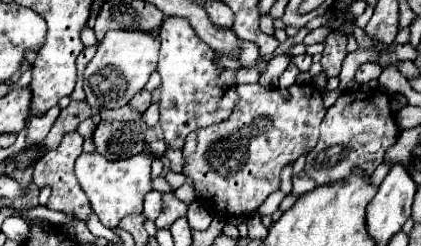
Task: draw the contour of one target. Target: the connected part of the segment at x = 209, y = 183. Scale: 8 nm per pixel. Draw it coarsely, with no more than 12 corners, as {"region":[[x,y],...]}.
{"region":[[239,84],[191,132],[183,176],[217,214],[251,214],[309,152],[321,92]]}

